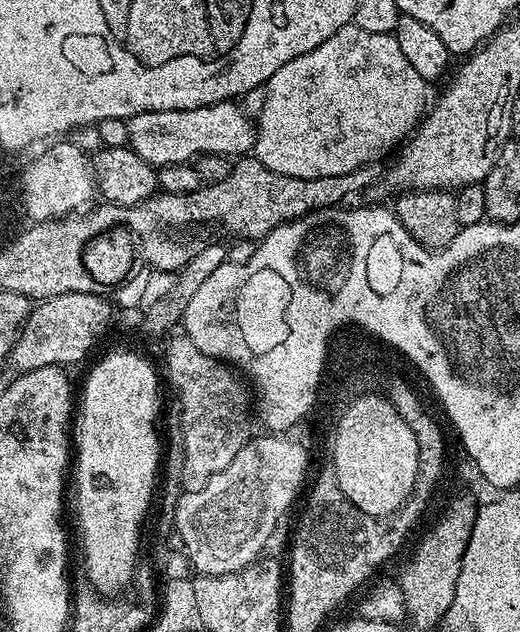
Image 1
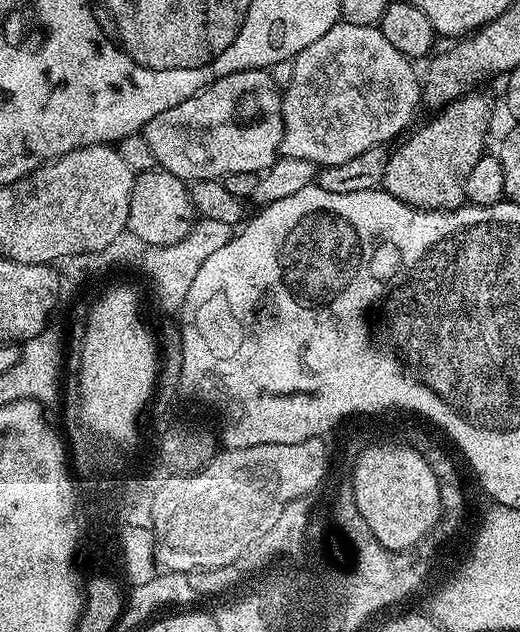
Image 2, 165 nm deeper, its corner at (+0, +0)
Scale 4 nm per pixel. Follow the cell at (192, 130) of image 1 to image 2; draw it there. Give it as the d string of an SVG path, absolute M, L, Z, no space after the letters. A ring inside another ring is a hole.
M236 71L152 118L144 127L143 136L152 150L155 163L163 171L174 174L188 184L194 181L222 180L230 173L260 174L268 170L280 156L284 133L282 100L281 91L269 71Z

